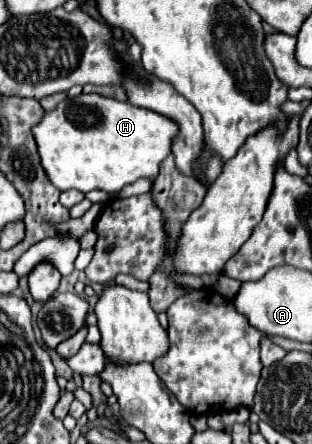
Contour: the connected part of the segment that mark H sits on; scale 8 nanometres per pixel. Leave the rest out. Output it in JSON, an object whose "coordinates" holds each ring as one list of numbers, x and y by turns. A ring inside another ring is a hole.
{"coordinates":[[85,92,63,100,33,126,41,164,55,188,75,188,81,192,105,190,109,194,119,192,139,178,155,180,159,164,171,154,175,132,175,122,157,112]]}

